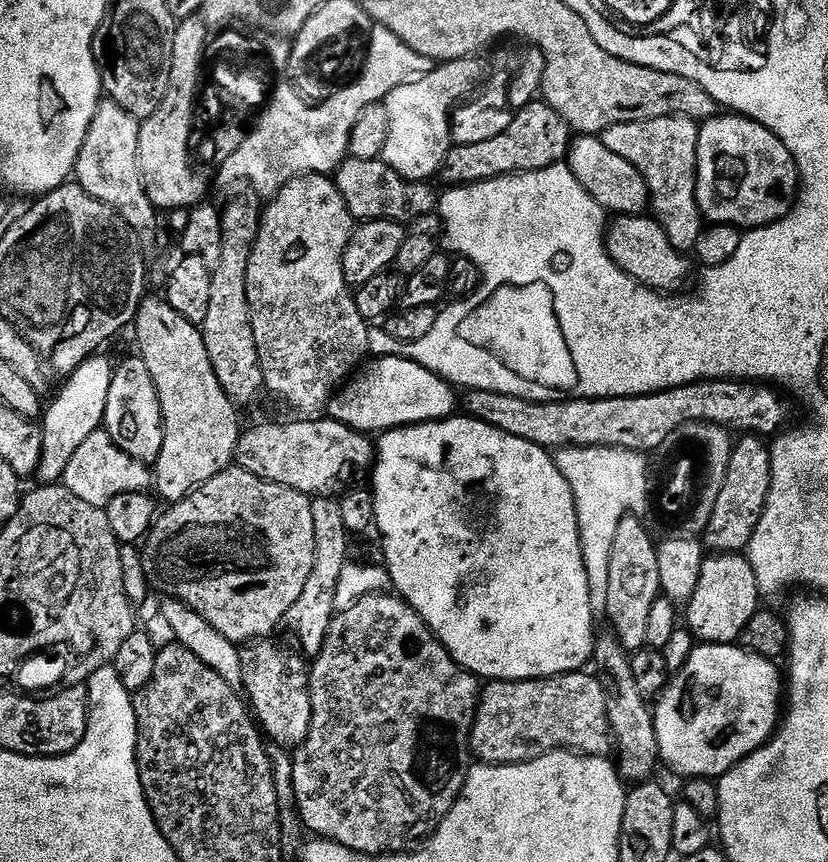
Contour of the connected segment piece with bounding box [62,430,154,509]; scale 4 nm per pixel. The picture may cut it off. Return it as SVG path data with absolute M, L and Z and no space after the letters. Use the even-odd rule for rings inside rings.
M101 430L90 434L90 438L86 438L86 442L82 442L82 446L78 446L78 450L74 450L74 458L70 458L70 466L66 466L66 474L62 483L65 488L70 490L70 494L82 498L82 502L90 502L90 506L105 509L108 507L110 498L118 498L118 494L148 492L153 487L154 476L149 465L130 458L130 454L126 454L126 450L119 448L108 432Z

